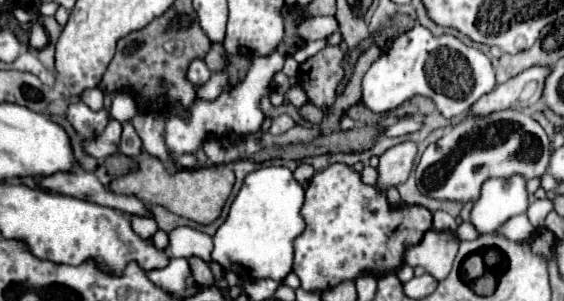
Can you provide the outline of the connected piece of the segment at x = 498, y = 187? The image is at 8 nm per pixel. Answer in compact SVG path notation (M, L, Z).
M514 174L510 178L492 178L486 180L482 186L480 198L474 202L472 208L472 222L483 223L484 232L496 232L496 228L516 216L524 214L528 208L528 192L524 178Z

